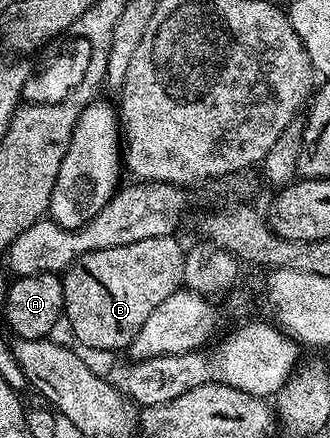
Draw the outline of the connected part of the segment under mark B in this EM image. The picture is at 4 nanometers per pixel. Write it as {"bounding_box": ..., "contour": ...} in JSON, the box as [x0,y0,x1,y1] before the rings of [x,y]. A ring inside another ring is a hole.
{"bounding_box":[61,235,186,353],"contour":[[[174,235],[148,237],[148,241],[132,241],[132,245],[116,245],[116,249],[96,249],[75,259],[61,276],[64,289],[64,317],[70,322],[75,340],[81,346],[104,349],[115,353],[125,352],[130,342],[144,329],[144,321],[160,301],[172,297],[182,286],[186,252]]]}

